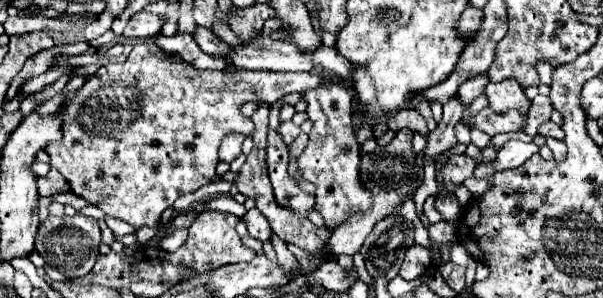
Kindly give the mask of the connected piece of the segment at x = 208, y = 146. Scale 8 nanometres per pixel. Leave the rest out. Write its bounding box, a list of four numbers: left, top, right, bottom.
[46,43,324,229]

